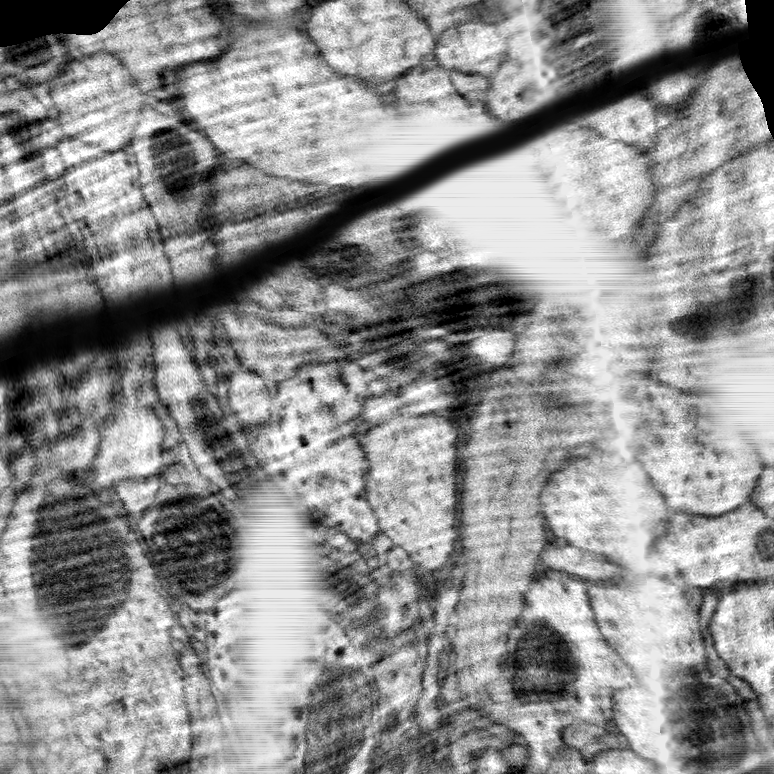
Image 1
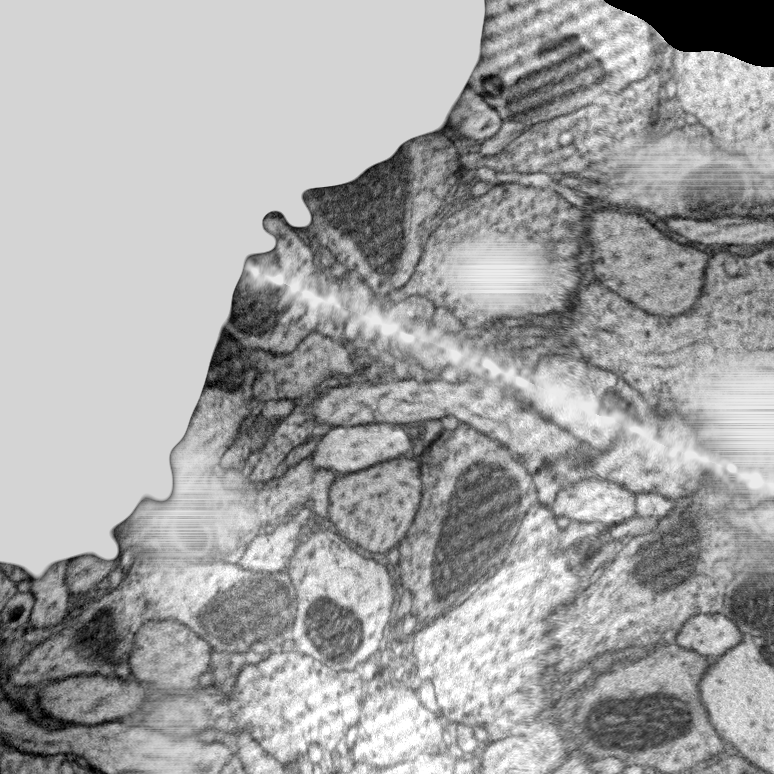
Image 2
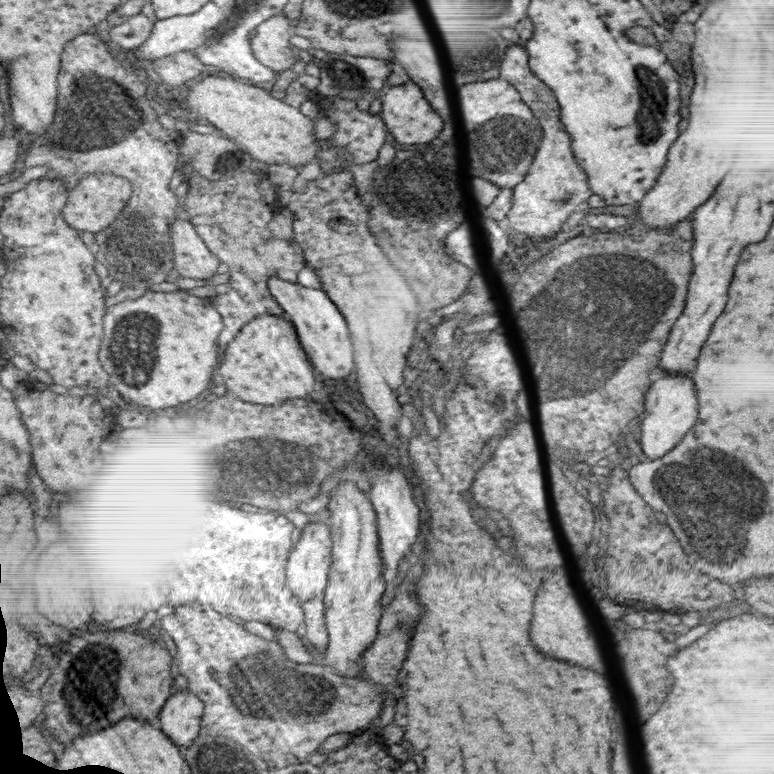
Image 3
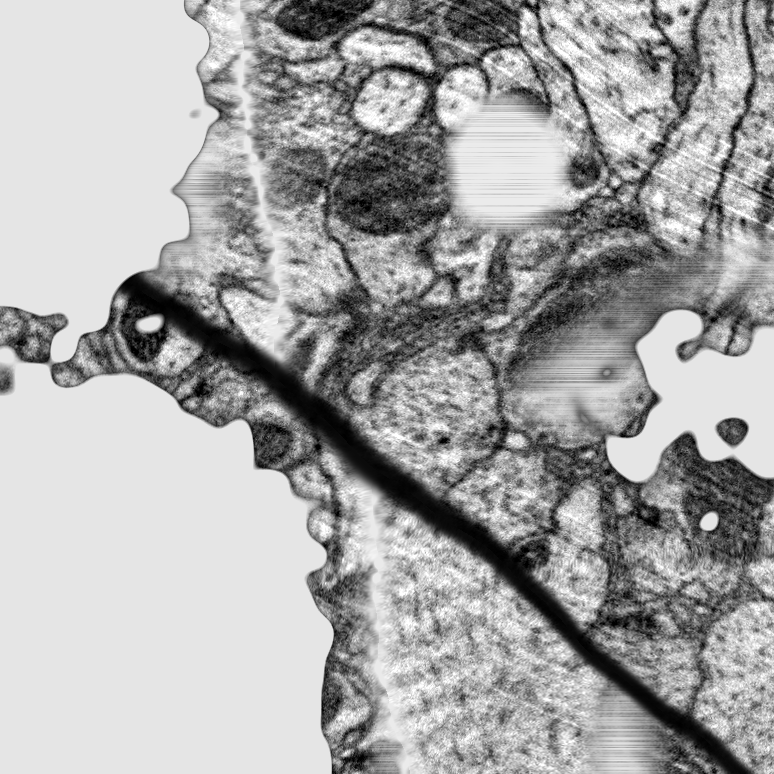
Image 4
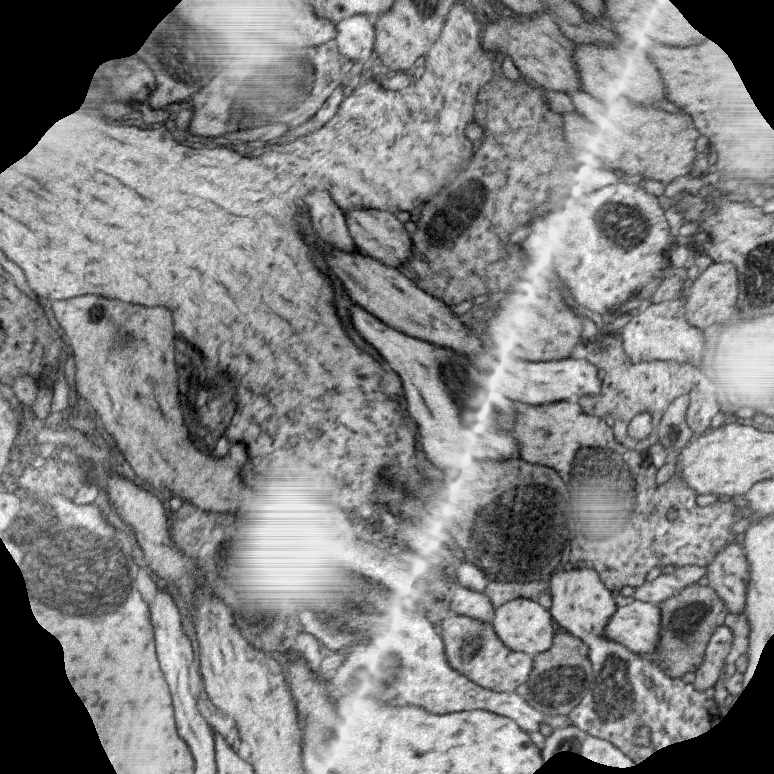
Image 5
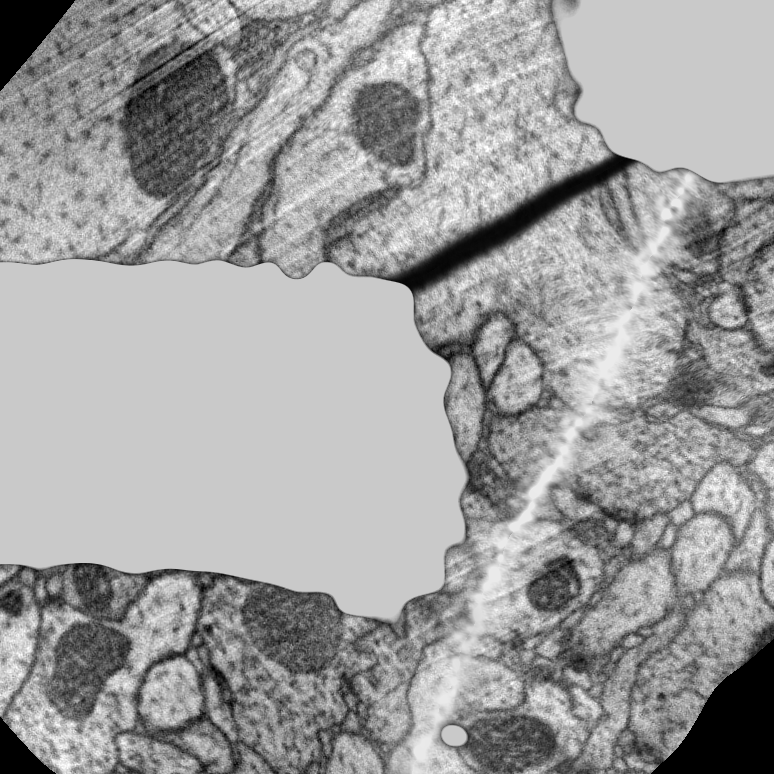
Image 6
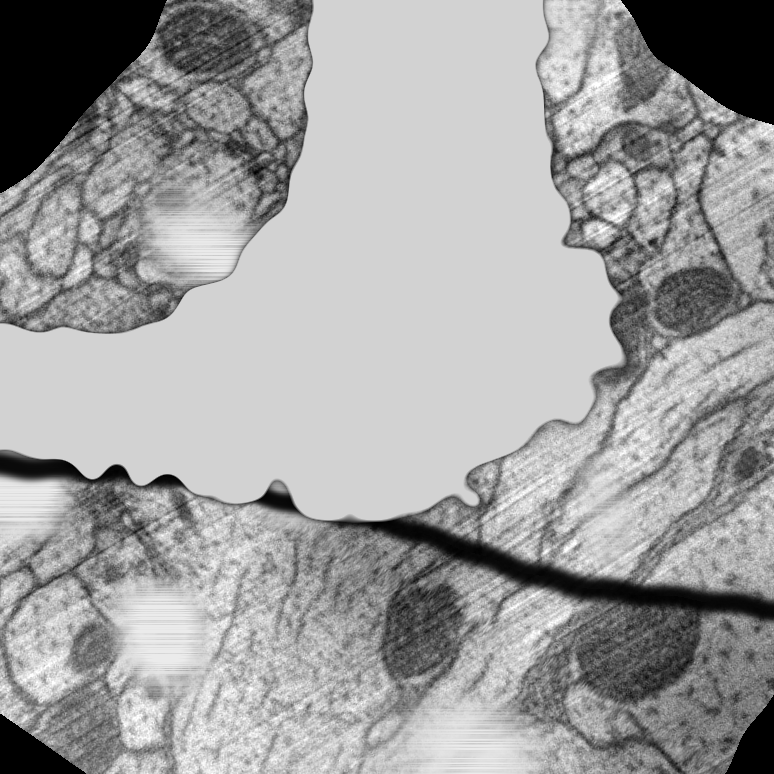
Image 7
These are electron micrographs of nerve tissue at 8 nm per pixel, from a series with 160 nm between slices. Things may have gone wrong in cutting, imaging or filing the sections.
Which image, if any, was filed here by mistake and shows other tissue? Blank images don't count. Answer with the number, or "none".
1

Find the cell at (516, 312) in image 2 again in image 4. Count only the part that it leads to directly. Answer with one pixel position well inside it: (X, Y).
(507, 488)

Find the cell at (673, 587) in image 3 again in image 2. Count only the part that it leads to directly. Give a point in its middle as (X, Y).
(608, 134)

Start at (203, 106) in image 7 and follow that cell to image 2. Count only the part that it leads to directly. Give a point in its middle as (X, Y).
(166, 652)

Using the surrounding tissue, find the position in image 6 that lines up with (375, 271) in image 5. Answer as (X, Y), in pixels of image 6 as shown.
(484, 361)

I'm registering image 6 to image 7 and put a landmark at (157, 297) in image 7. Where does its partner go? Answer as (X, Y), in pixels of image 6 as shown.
(584, 500)

